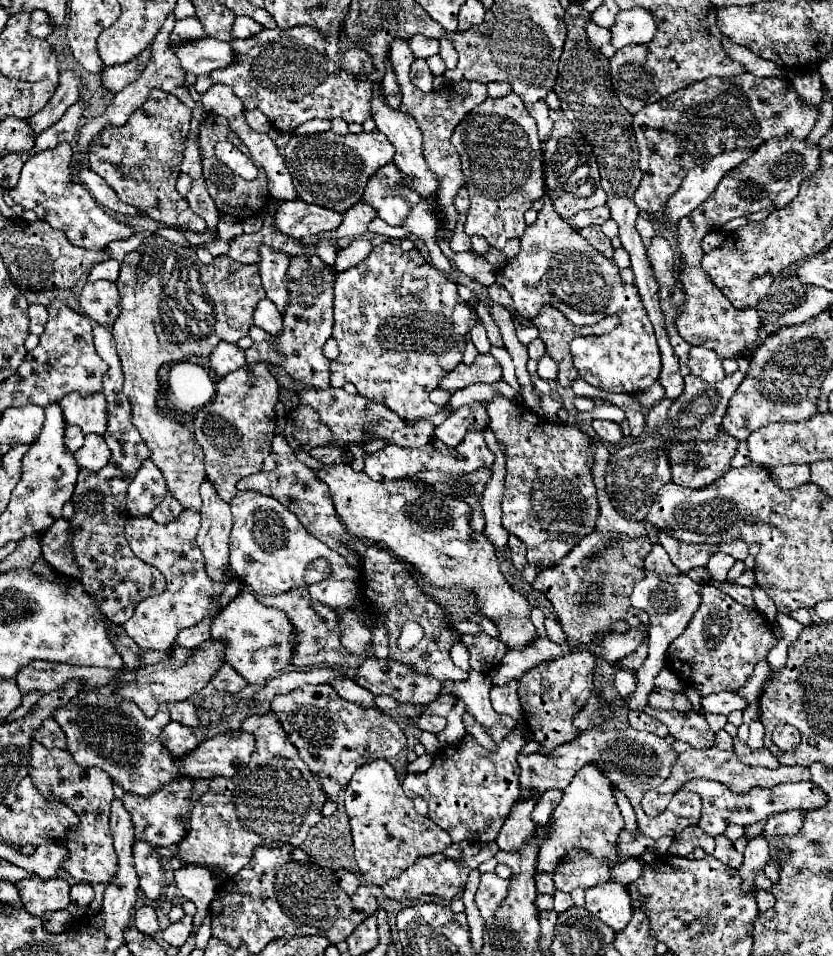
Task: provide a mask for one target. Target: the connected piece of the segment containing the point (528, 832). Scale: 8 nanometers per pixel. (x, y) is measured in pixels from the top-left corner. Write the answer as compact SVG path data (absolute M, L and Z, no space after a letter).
M520 797L514 803L504 827L500 829L500 833L496 837L496 845L500 849L514 851L532 837L534 827L536 827L536 825L532 825L532 809L536 803L538 803L538 797Z

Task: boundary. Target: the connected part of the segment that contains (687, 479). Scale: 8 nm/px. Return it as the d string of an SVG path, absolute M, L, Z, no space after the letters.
M720 433L716 441L690 441L684 445L678 445L678 443L666 445L670 467L672 467L672 481L690 489L700 489L704 485L714 483L730 469L730 459L734 457L736 447L738 447L738 441L726 433Z

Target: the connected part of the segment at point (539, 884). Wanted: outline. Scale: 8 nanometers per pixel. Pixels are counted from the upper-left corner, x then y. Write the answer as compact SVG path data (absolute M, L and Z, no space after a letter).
M540 873L536 875L536 893L548 893L552 895L556 889L554 889L554 883L552 883L552 875L550 873Z

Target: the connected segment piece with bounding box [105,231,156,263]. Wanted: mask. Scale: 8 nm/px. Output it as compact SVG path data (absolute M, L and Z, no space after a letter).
M143 231L134 234L128 239L112 241L107 247L106 251L111 259L115 259L122 263L125 255L138 249L140 244L156 234L150 231Z

